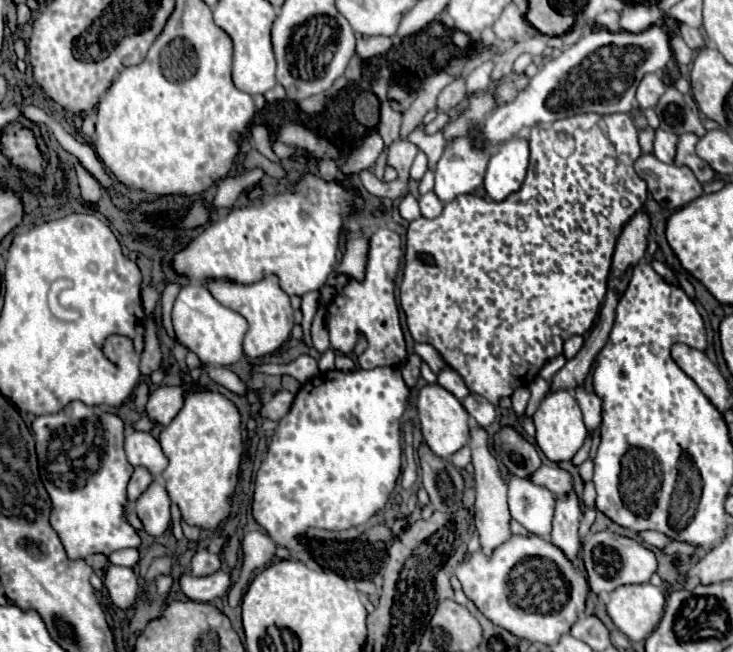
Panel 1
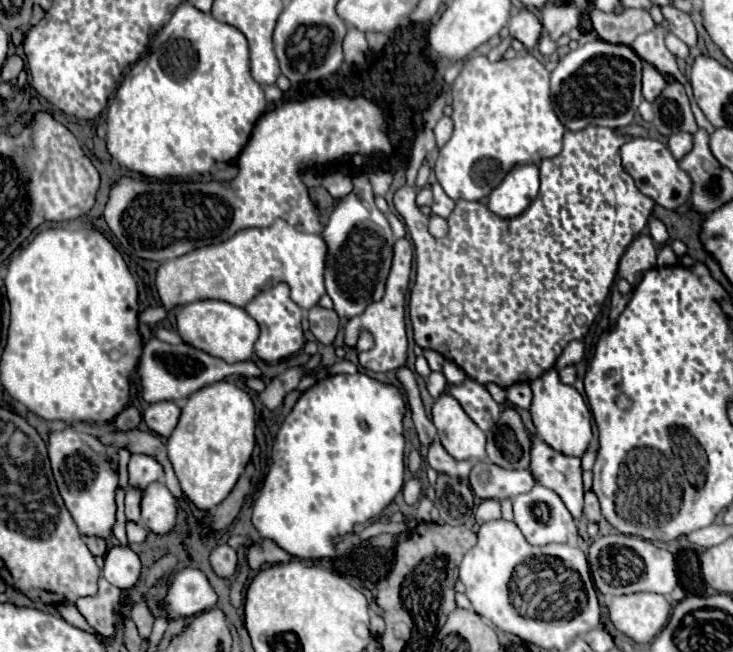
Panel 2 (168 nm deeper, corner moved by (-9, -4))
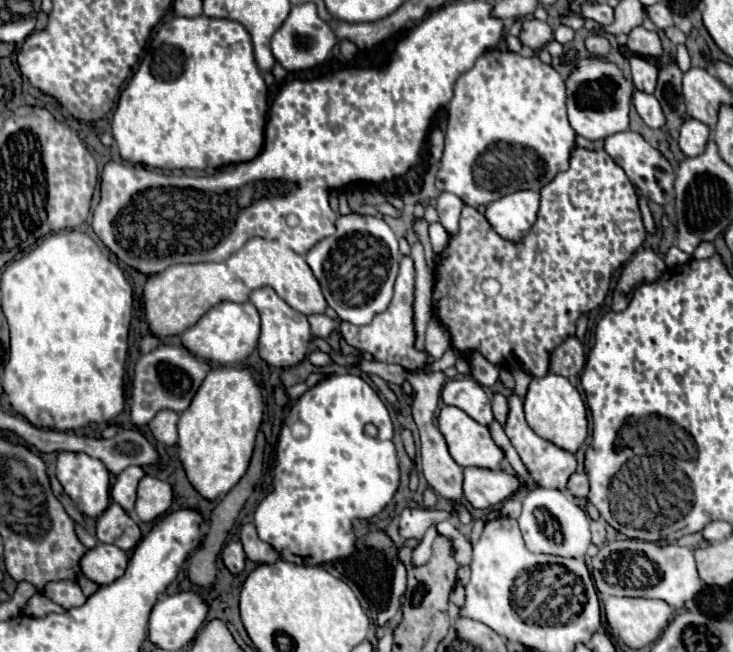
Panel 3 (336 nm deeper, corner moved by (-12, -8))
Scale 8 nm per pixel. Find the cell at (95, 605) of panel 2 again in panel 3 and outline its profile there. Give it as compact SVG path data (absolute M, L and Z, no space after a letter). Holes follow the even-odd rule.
M56 580L56 582L48 582L44 588L42 588L42 594L46 598L50 598L54 604L62 606L62 608L74 608L74 606L80 606L84 604L86 596L82 594L80 586L72 580Z

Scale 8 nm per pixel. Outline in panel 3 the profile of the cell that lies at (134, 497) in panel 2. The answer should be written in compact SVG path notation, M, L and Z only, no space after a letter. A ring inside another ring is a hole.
M110 502L96 518L96 538L130 552L140 542L140 528L116 502Z

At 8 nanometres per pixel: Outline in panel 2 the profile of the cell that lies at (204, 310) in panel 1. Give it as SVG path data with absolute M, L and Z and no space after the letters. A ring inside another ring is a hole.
M197 300L183 306L177 314L177 330L183 342L221 358L227 364L249 360L253 354L253 344L259 338L257 322L243 308L237 308L221 300Z

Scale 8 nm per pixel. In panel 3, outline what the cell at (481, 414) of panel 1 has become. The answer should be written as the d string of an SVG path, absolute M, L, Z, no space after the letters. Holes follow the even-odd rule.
M472 378L448 380L442 388L440 398L444 404L450 404L450 406L464 410L470 418L474 418L480 424L488 426L494 420L490 398L484 394L480 384Z

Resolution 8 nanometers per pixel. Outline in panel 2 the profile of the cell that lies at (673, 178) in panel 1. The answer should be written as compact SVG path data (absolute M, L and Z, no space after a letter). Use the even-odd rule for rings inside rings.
M633 138L629 144L621 148L621 158L623 158L623 168L633 176L637 188L653 198L657 204L661 204L667 210L677 210L679 206L687 204L691 198L691 178L679 168L677 160L673 160L671 152L667 150L665 144L659 140L645 140L645 138Z

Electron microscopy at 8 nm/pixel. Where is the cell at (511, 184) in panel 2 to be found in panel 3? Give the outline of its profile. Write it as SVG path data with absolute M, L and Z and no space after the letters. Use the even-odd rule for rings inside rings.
M532 190L514 192L500 198L498 202L488 204L484 216L488 224L504 240L520 242L536 222L538 198L540 198L538 192L532 192Z

